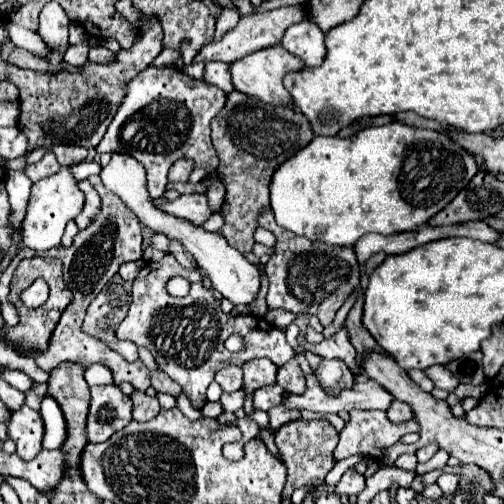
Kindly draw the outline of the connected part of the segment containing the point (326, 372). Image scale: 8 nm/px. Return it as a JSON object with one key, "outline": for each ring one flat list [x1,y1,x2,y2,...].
{"outline":[[322,360,316,370,316,378,324,392,332,396,354,386,354,376,348,372,348,366,342,360]]}

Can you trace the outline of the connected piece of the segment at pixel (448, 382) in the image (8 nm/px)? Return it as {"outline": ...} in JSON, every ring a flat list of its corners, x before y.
{"outline":[[432,366,432,368,428,368,426,374,430,376,430,380,434,382,436,388,442,388,446,392,454,392,456,386,460,384,456,380,456,376,452,376,452,372,448,372,444,366]]}

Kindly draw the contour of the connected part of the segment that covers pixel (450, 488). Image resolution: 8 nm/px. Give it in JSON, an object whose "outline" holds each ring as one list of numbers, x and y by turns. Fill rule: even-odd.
{"outline":[[442,472,440,478,436,480,436,484,442,488,444,494,454,494,456,492,456,484,458,484,458,478,456,474,448,474,448,472]]}

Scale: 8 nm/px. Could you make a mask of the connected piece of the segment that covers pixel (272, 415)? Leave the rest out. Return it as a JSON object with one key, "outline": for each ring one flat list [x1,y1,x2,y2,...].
{"outline":[[283,404,271,408,268,412,270,427,273,430,278,430,280,426,292,422,292,420,300,420,300,412,296,410,286,410]]}

